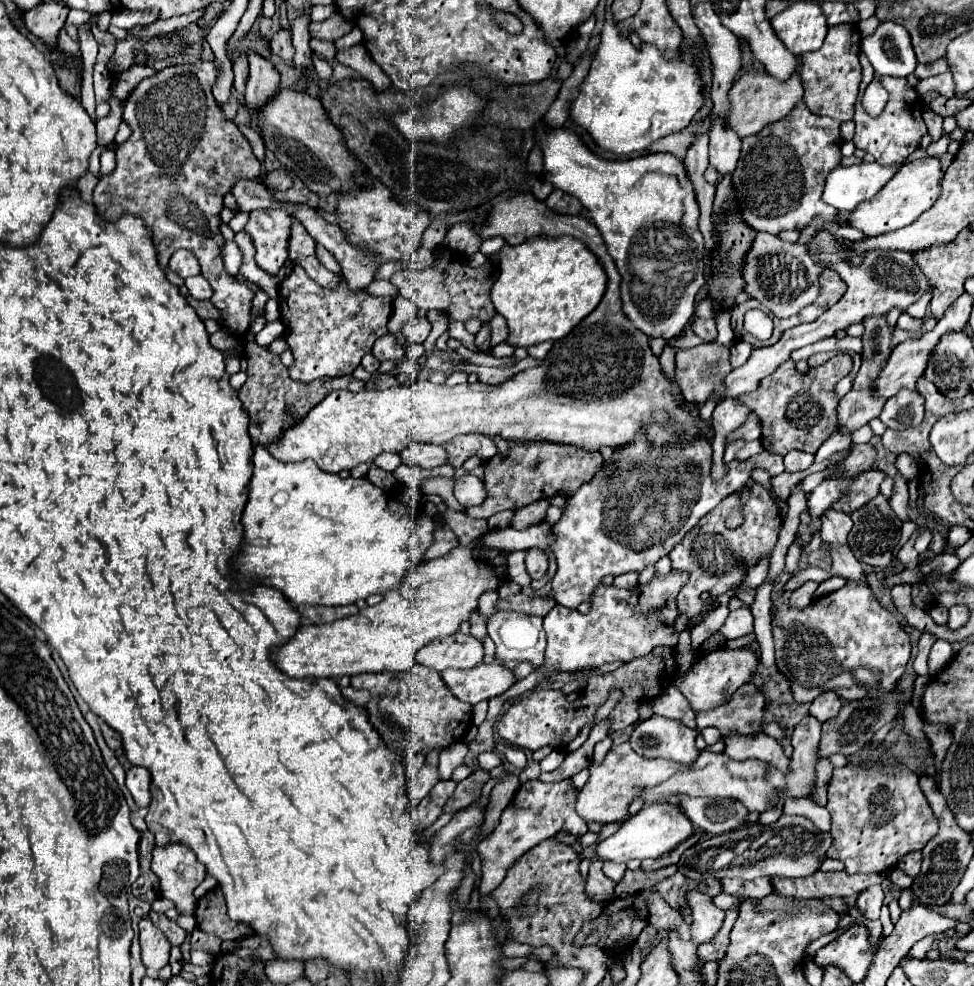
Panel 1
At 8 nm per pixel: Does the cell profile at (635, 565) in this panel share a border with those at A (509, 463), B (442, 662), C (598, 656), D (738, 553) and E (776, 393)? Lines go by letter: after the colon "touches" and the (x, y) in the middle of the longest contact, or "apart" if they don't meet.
A: touches (588, 481)
B: apart
C: touches (564, 606)
D: touches (700, 521)
E: touches (773, 452)

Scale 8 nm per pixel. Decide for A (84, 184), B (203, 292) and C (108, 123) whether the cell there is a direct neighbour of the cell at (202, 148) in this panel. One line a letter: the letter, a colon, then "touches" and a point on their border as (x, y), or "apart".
A: touches (93, 190)
B: touches (209, 284)
C: touches (122, 111)

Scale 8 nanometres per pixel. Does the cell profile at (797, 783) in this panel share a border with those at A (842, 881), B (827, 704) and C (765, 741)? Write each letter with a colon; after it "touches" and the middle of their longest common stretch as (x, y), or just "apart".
A: apart
B: touches (814, 717)
C: touches (790, 767)

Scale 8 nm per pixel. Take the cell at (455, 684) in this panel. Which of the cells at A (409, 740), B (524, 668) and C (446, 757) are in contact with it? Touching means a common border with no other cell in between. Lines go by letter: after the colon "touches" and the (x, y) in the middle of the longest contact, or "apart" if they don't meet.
A: touches (453, 693)
B: touches (511, 669)
C: apart

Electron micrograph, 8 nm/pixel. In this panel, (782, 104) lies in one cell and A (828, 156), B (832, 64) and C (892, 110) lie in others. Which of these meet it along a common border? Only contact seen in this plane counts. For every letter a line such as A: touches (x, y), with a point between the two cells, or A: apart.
A: touches (773, 121)
B: touches (801, 84)
C: apart

